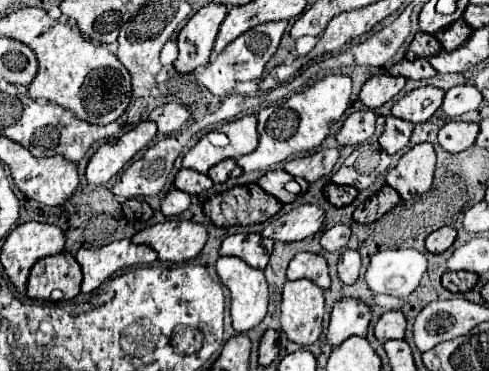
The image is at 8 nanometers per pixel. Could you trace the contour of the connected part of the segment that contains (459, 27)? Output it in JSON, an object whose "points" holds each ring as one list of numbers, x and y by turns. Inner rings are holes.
{"points":[[458,19,458,21,454,21,452,25,440,29,440,31,436,33,436,39,442,43,442,47,444,47,446,51,454,51,454,49,460,47,470,35,472,35,472,29,466,27,466,23,462,23,462,19]]}

